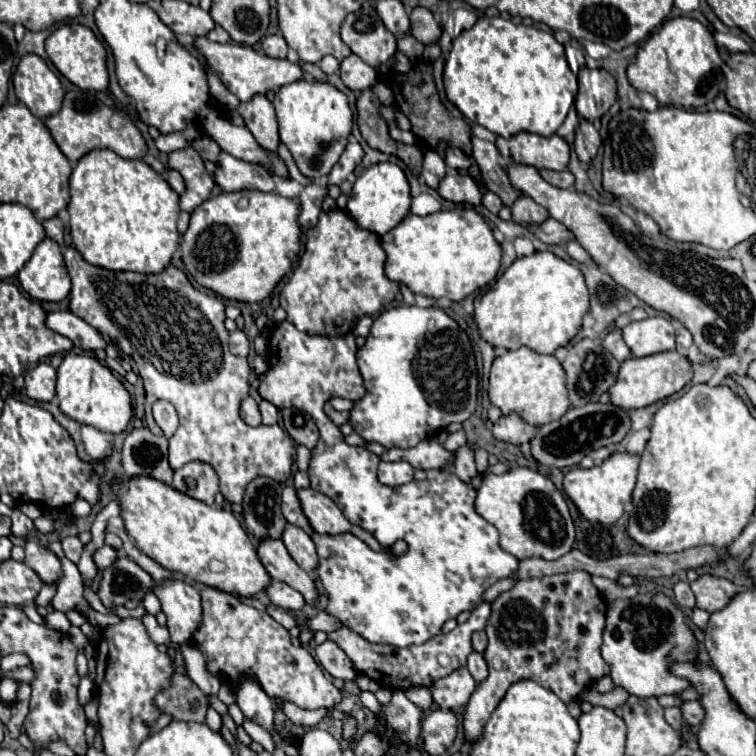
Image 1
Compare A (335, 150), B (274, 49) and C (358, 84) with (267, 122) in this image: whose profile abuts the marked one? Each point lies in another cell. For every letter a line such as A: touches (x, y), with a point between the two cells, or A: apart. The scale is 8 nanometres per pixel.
A: touches (276, 121)
B: apart
C: apart

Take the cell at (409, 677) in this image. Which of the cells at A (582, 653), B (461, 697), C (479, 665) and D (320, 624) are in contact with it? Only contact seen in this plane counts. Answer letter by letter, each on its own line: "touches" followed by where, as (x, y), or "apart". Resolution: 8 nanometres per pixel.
A: touches (488, 616)
B: touches (447, 675)
C: touches (467, 657)
D: touches (335, 629)

